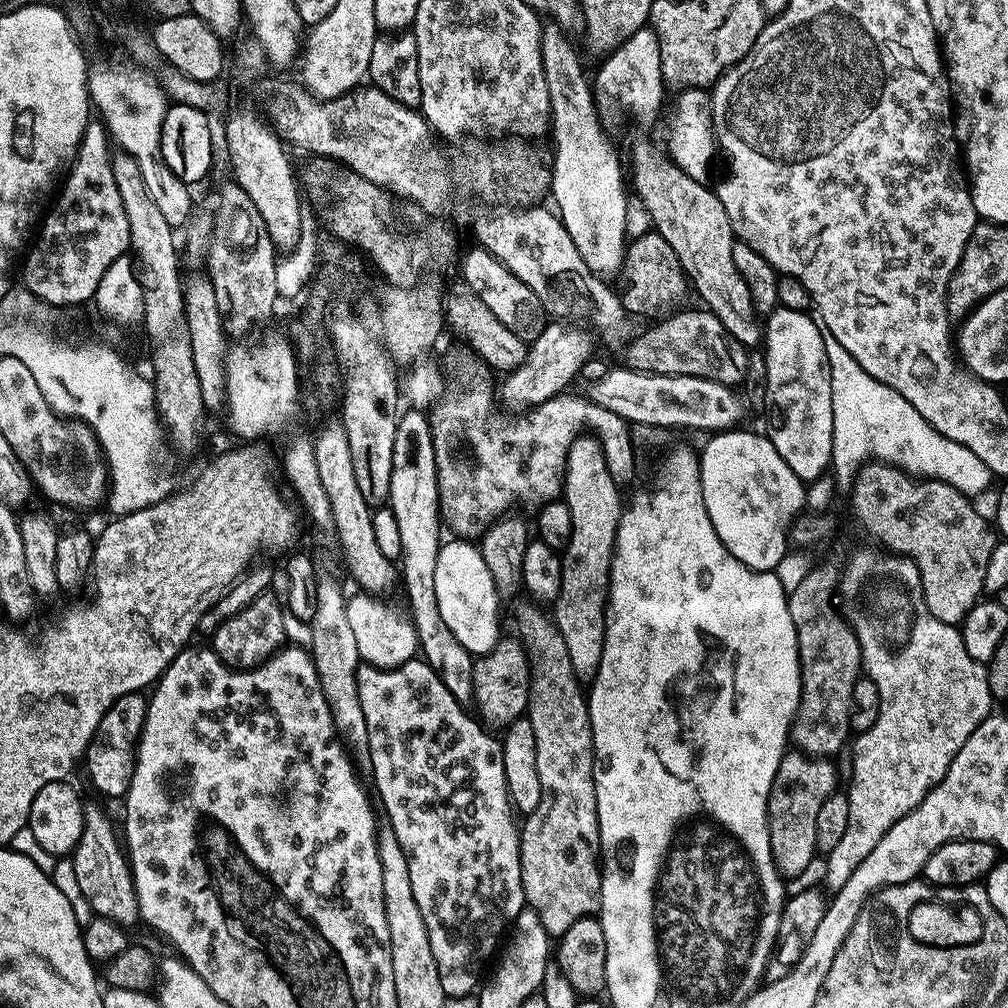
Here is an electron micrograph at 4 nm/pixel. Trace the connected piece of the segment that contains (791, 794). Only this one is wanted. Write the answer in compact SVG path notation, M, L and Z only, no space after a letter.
M790 750L778 766L778 774L768 795L768 829L772 857L785 878L802 875L811 866L812 859L818 856L818 809L838 788L836 768L832 763L825 757L812 757L799 750Z

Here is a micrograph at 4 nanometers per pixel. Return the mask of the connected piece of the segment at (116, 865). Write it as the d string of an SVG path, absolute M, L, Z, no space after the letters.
M85 803L83 805L84 825L82 826L81 837L75 848L70 853L72 860L72 876L76 879L76 888L84 895L84 900L93 908L96 916L105 916L108 920L113 920L121 926L137 923L140 920L138 910L138 900L136 898L136 883L132 881L132 869L130 861L122 847L121 837L112 829L112 824L108 821L108 816L96 804Z

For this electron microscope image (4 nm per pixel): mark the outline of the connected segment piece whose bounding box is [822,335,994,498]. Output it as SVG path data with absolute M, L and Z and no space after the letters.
M825 335L822 343L828 359L834 410L830 472L835 477L837 489L851 489L856 473L871 460L893 464L917 478L941 480L969 498L976 498L979 492L986 491L994 483L992 472L978 454L938 434L938 430L934 430L934 426L930 426L930 422L898 394L898 390L890 390L890 386L870 378L870 374L838 346L833 336Z

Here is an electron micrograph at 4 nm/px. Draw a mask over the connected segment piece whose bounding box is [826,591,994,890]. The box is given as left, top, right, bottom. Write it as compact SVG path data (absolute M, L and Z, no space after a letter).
M909 591L896 596L896 592L892 592L892 600L888 600L892 608L888 608L888 612L860 612L860 616L850 617L860 643L863 671L867 679L878 686L880 713L878 722L874 722L870 730L859 733L850 744L852 781L846 787L850 826L846 826L846 834L842 834L838 846L826 853L828 884L832 890L846 886L846 878L850 878L850 874L854 874L854 870L858 870L860 863L869 856L870 850L886 838L886 830L890 830L894 822L906 818L906 814L918 807L931 788L946 778L950 762L954 762L958 750L966 746L966 738L970 738L970 734L974 734L993 711L987 667L966 654L959 627L931 616L922 606L921 597L915 595Z

